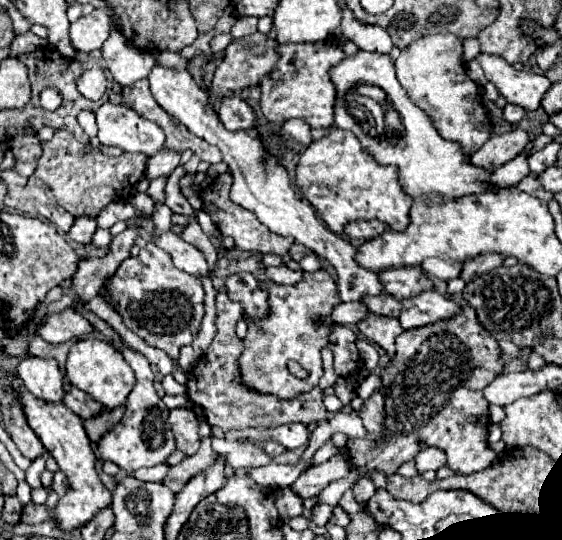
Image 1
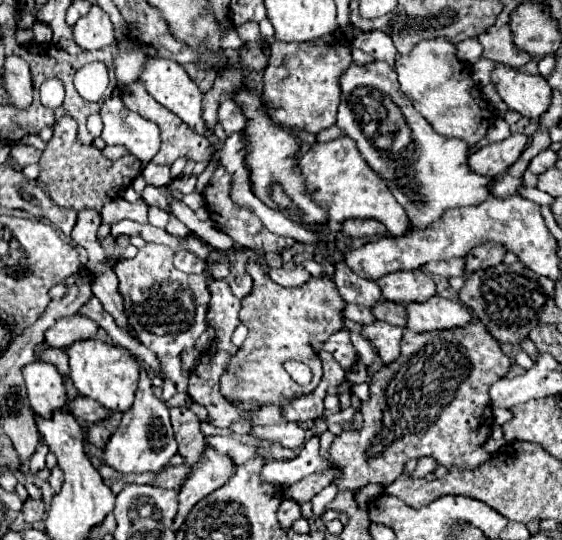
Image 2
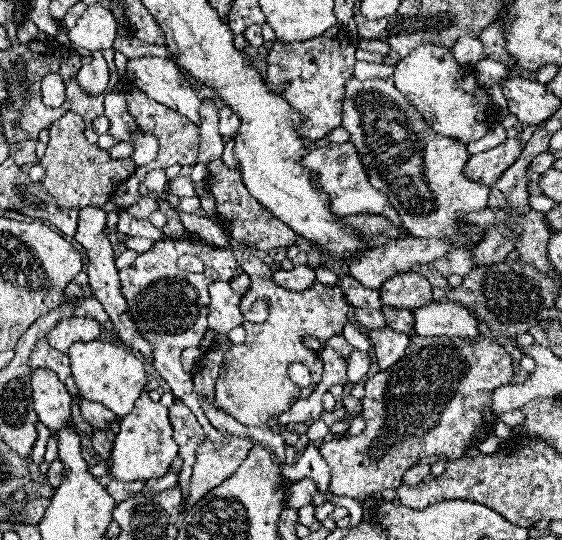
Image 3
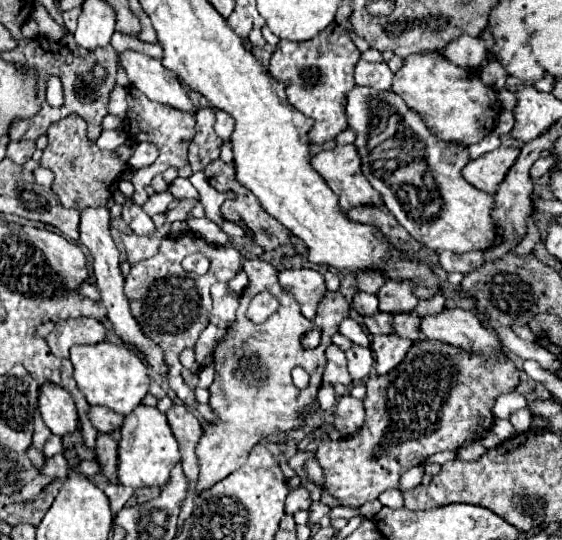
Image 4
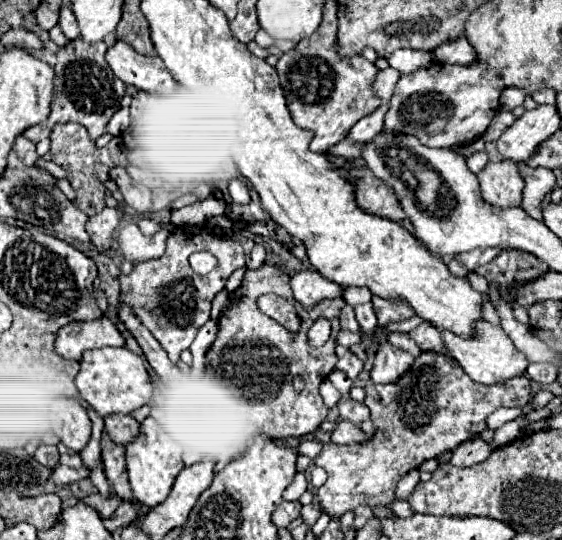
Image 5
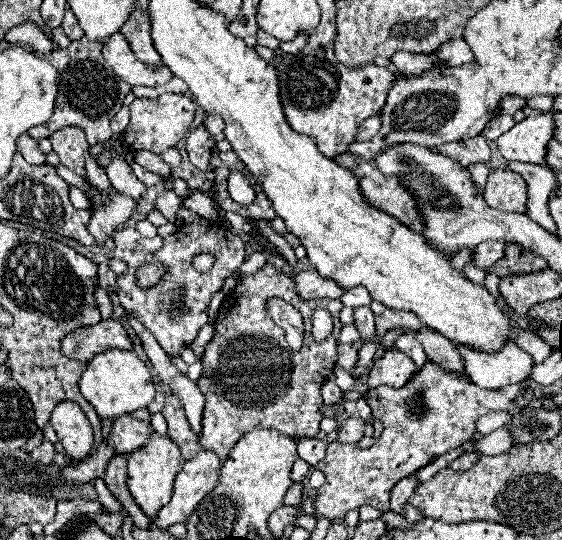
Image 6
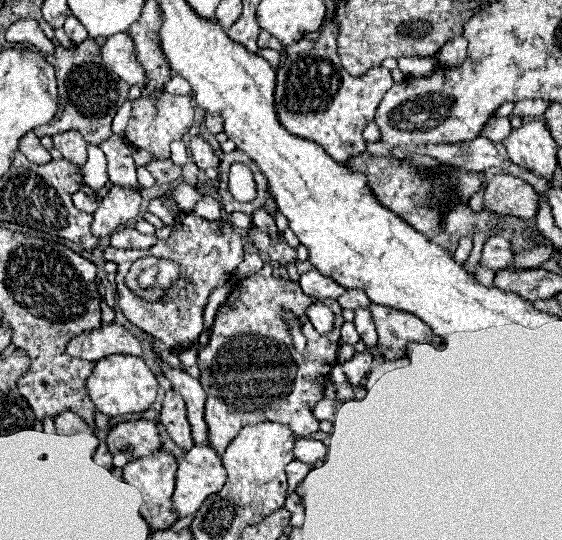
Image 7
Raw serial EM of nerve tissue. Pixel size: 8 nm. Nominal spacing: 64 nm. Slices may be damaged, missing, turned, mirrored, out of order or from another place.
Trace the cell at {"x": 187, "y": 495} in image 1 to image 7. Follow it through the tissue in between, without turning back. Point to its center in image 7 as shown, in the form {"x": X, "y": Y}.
{"x": 252, "y": 374}

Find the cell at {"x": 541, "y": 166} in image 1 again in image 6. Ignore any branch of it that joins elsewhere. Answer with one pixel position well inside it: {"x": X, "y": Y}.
{"x": 541, "y": 182}

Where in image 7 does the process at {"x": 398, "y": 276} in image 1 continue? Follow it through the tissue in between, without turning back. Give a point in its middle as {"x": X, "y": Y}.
{"x": 397, "y": 329}

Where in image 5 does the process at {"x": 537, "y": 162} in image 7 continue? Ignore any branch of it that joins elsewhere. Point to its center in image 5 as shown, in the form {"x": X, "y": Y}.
{"x": 536, "y": 126}

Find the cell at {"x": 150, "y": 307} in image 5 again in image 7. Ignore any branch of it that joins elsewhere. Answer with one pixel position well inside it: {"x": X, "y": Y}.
{"x": 209, "y": 252}

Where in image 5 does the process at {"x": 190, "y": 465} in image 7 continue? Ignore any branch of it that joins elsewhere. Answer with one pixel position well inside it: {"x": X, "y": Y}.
{"x": 192, "y": 481}

